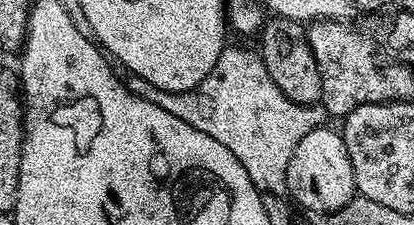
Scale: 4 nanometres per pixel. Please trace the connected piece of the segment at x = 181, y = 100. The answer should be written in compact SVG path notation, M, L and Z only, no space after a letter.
M233 44L222 48L219 60L215 60L215 68L211 68L211 72L207 72L204 80L193 90L172 94L155 88L155 84L147 84L147 80L134 74L128 75L127 86L139 97L151 100L151 104L167 108L171 116L187 120L191 128L199 128L199 132L207 132L207 136L219 140L219 144L228 148L231 156L247 168L251 184L266 195L286 193L283 175L299 140L327 122L324 106L305 106L301 102L287 100L287 96L279 92L275 80L271 80L260 53L253 51L252 54Z

